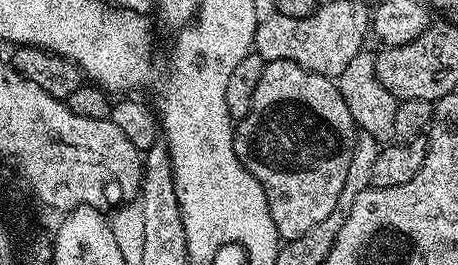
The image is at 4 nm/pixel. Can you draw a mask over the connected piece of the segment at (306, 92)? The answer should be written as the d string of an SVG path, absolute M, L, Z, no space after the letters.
M287 60L267 63L260 82L256 82L256 94L252 94L252 106L248 114L243 120L237 121L234 149L244 170L248 170L248 174L260 182L268 198L272 222L276 222L276 230L283 241L295 240L300 238L300 234L308 234L312 226L324 222L324 218L336 210L340 190L344 190L344 182L352 166L354 146L359 140L360 129L354 123L337 83L331 77L304 70L304 66Z

